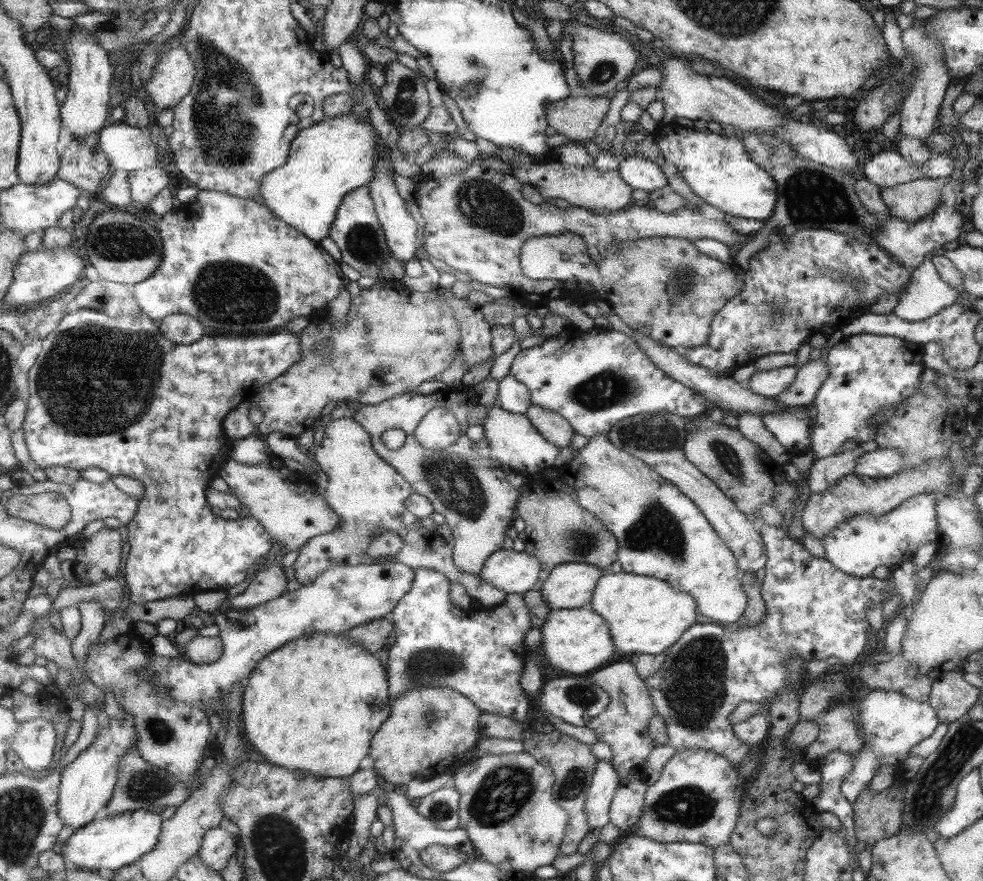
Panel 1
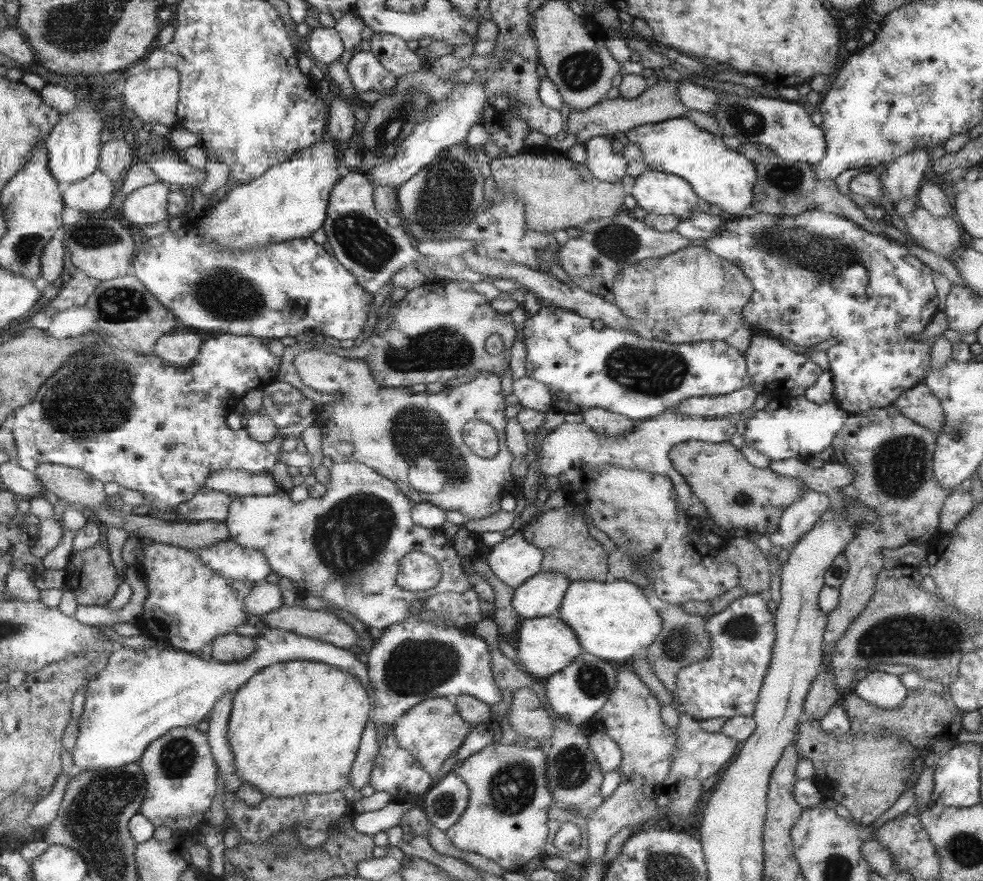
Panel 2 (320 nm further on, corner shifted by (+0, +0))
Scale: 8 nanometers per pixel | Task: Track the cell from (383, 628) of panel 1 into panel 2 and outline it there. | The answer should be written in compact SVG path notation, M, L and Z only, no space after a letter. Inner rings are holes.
M298 603L292 607L284 606L279 611L263 614L254 621L258 625L284 628L295 634L310 636L341 649L351 648L359 638L355 630L339 616L330 614L324 609L307 610Z

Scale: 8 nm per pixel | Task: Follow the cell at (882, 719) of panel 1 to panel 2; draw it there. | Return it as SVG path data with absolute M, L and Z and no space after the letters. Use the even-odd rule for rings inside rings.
M881 671L867 673L863 679L855 681L851 689L859 698L865 699L873 706L886 709L900 707L908 692L899 682L897 675Z

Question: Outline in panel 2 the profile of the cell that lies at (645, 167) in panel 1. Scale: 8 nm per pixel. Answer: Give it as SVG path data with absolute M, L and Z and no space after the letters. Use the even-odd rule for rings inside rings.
M645 170L635 177L629 192L646 214L673 214L681 221L689 219L699 202L686 179L656 170Z

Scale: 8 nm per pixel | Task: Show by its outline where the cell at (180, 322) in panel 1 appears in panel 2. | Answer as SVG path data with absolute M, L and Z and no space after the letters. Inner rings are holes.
M177 334L163 336L155 346L154 354L163 359L167 365L191 367L199 357L203 340L197 334Z

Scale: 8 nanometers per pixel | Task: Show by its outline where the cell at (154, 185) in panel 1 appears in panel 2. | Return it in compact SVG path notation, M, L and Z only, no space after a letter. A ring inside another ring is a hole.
M160 181L134 190L123 202L124 216L135 227L151 226L171 218L169 212L169 184Z

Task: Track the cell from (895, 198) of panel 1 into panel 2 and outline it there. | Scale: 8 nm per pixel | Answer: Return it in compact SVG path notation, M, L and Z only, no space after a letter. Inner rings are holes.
M916 204L915 209L903 219L914 242L921 248L951 260L959 248L961 232L951 217L935 218Z

